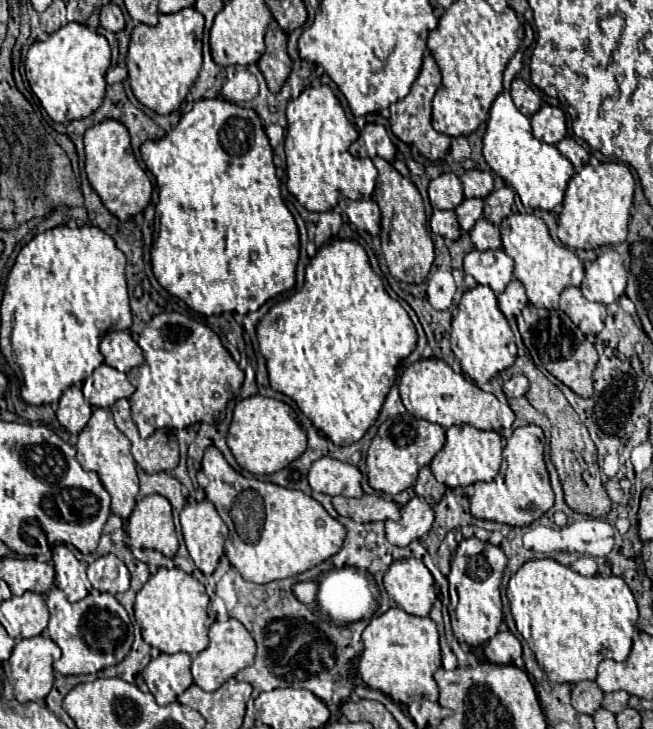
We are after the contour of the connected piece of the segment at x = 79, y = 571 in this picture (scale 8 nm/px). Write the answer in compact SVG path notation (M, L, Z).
M65 544L53 546L52 561L55 565L55 585L65 591L71 603L81 601L89 593L87 585L91 585L85 575L87 563L79 561Z

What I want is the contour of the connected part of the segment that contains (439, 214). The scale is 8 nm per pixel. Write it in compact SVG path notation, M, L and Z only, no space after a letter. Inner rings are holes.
M435 209L433 215L431 215L429 225L431 225L431 231L435 235L441 235L441 237L447 237L447 239L457 239L461 235L461 227L457 223L455 211Z

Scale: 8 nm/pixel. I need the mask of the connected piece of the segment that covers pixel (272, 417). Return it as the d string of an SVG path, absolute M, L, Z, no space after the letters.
M253 395L235 405L227 445L241 469L247 469L253 475L271 475L287 467L307 449L307 433L301 429L297 415L287 403Z

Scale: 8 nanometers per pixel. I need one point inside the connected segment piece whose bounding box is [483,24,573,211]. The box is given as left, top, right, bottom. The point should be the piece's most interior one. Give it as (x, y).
(538, 172)

